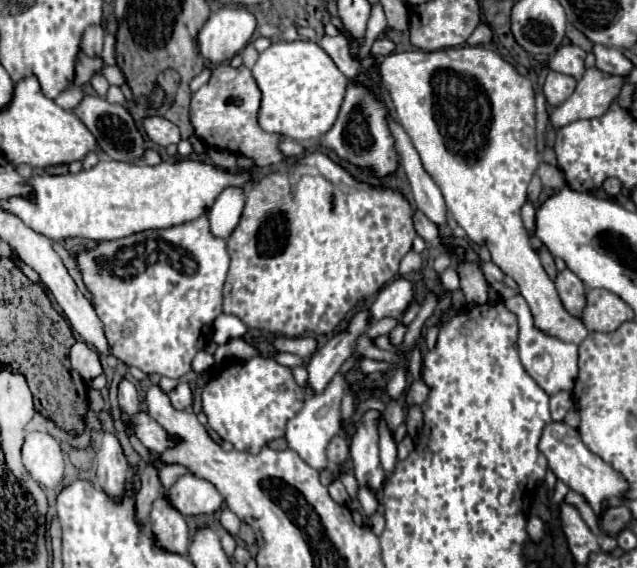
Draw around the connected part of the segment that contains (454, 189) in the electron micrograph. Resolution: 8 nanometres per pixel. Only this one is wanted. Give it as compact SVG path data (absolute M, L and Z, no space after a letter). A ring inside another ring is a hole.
M450 47L438 51L416 49L390 53L376 65L376 73L380 89L386 91L390 105L394 105L396 119L410 135L426 173L440 187L448 211L466 231L468 239L476 245L486 245L492 261L518 283L520 295L530 305L538 329L562 341L582 343L588 331L580 319L568 315L568 311L562 307L556 287L546 275L538 253L530 247L530 235L520 219L520 209L526 203L528 183L538 167L532 83L496 51L484 47Z

